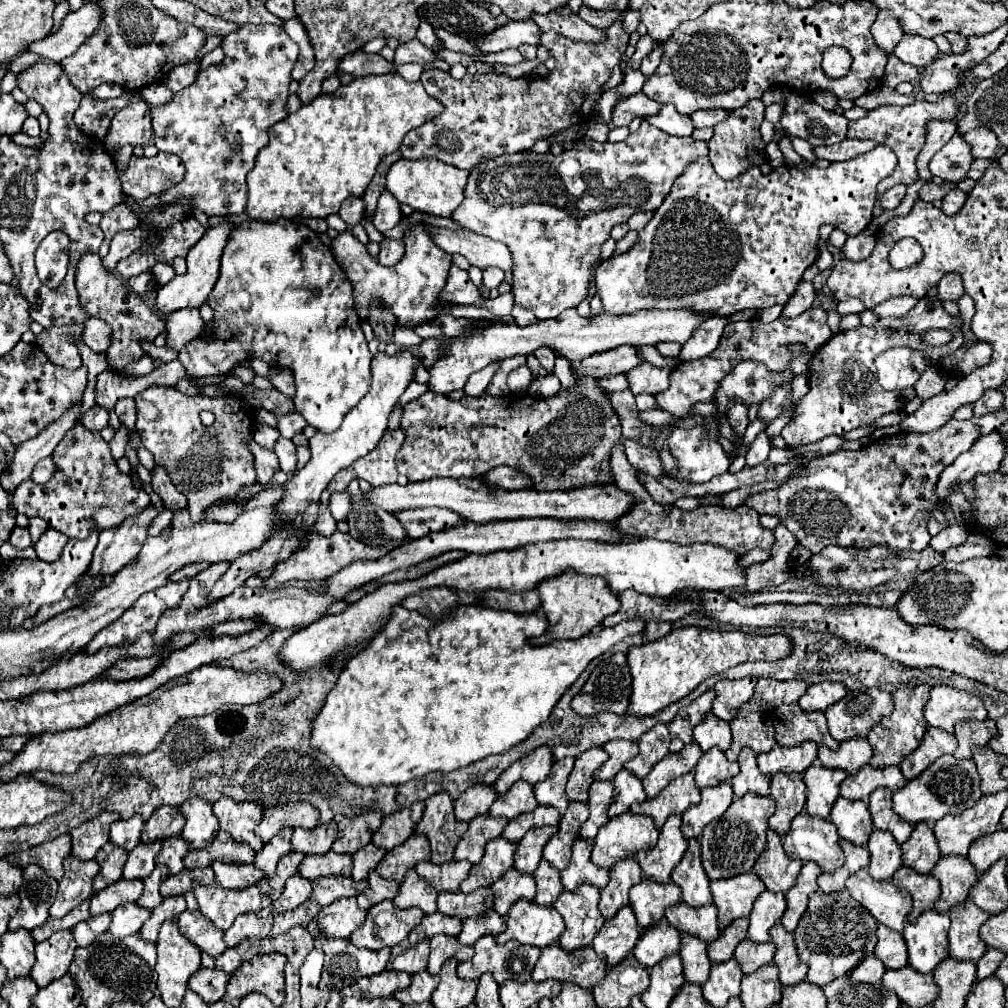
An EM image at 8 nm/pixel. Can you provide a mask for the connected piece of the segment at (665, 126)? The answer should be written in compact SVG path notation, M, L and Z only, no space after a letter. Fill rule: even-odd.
M663 105L661 113L655 115L655 117L649 117L649 121L657 129L661 129L661 131L665 131L669 135L675 135L675 137L689 137L693 133L693 129L695 129L691 117L677 113L675 105Z

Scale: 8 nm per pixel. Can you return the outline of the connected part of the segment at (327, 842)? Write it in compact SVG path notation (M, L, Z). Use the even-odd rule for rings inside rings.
M331 821L327 825L317 825L315 829L297 827L293 833L291 845L293 845L293 851L301 851L305 855L309 853L323 855L331 849L335 839L337 839L337 825Z

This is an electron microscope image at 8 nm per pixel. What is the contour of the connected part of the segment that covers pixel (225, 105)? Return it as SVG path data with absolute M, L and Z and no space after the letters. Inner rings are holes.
M243 25L239 31L229 33L223 39L225 59L217 65L201 69L195 83L175 93L175 101L153 109L155 147L165 153L175 153L183 159L187 169L185 181L173 189L161 193L163 205L191 197L195 207L207 215L239 215L247 205L247 171L253 169L255 157L261 147L267 145L267 131L277 121L287 117L285 105L289 97L291 69L299 57L297 43L279 25Z

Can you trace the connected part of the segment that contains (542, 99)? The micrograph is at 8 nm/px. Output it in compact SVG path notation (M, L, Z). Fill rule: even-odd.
M623 17L607 29L607 39L603 43L573 41L555 31L542 33L540 45L549 51L557 65L549 73L549 79L533 79L533 91L527 77L509 79L507 75L477 73L457 81L439 69L423 71L421 83L425 91L445 105L445 113L409 131L403 139L401 153L405 159L435 157L457 169L473 171L481 157L529 151L539 139L549 139L593 117L597 101L605 93L603 85L613 65L619 65L627 43L629 33L623 29Z

